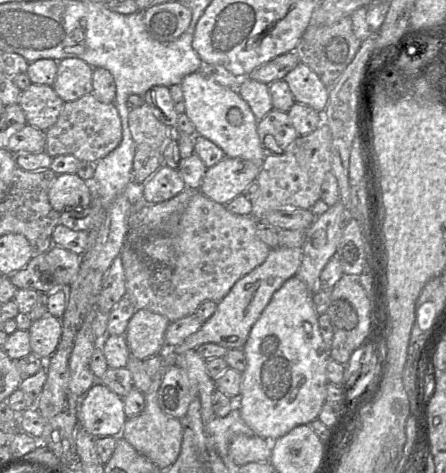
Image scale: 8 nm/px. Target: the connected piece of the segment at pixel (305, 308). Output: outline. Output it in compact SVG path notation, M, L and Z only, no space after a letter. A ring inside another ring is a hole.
M297 276L288 279L272 296L243 347L247 366L242 373L240 395L234 401L246 425L268 441L277 440L299 425L311 424L318 419L326 402L326 368L330 355L320 332L313 295L314 292Z

